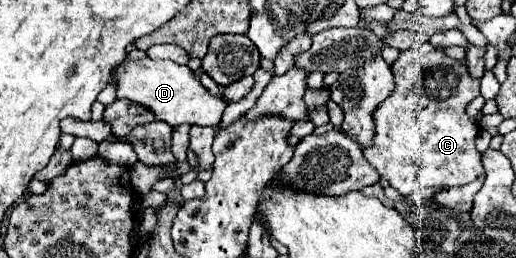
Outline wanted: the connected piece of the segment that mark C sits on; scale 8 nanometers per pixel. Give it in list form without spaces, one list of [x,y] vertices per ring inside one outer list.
[[[410,49],[402,51],[396,63],[392,65],[394,75],[394,91],[390,97],[376,109],[374,123],[376,123],[376,137],[374,147],[364,151],[368,163],[380,173],[380,177],[388,179],[394,189],[402,195],[410,195],[418,189],[426,187],[460,187],[464,183],[474,181],[484,173],[482,155],[476,151],[476,135],[478,127],[472,117],[466,115],[466,105],[480,95],[480,83],[468,73],[464,63],[456,65],[426,65],[426,63],[412,63]]]

